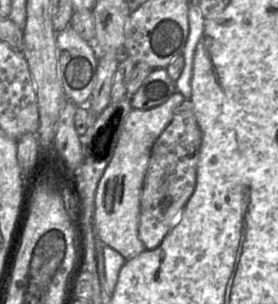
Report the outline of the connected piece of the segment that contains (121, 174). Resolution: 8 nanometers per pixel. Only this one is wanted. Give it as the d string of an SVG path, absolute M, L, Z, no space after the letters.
M175 92L162 105L150 110L133 109L124 122L113 157L106 167L96 189L94 226L100 241L129 260L145 249L139 238L140 199L151 150L168 124L174 111L185 98Z

